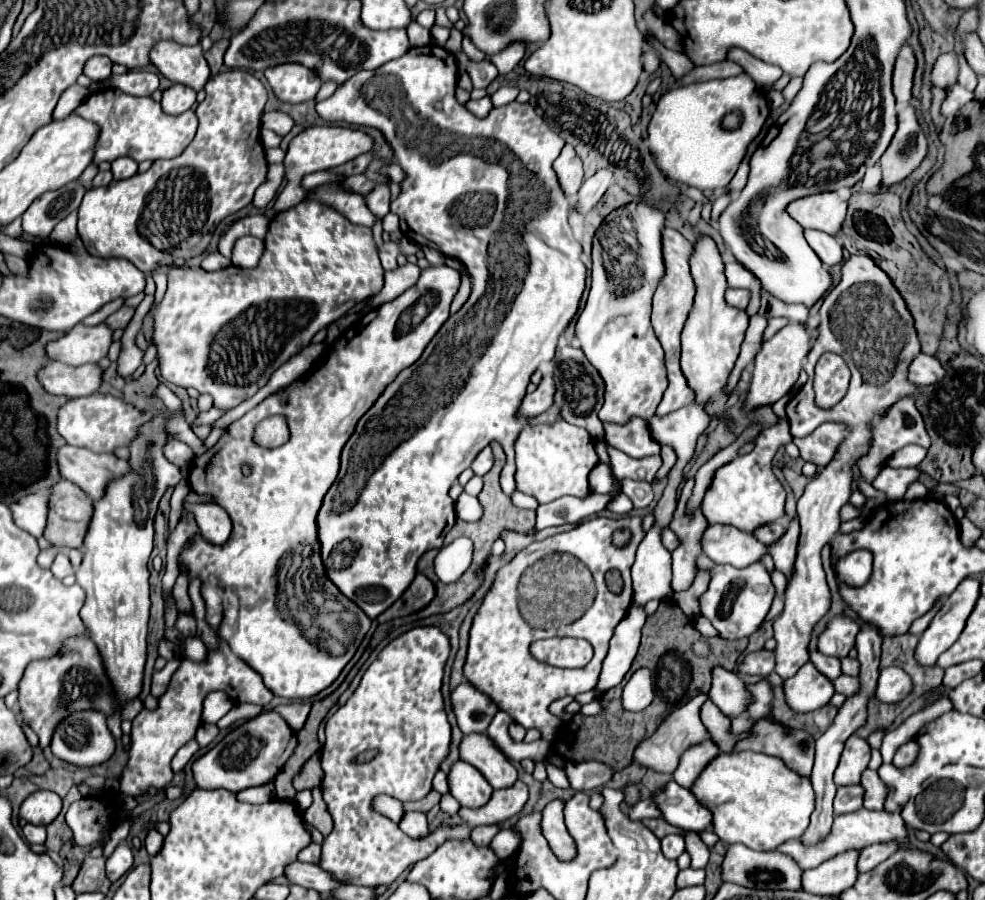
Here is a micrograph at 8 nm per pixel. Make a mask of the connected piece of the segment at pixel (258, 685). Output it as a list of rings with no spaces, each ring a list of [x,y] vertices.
[[[221,637],[217,647],[207,649],[205,661],[197,663],[183,657],[179,669],[171,677],[167,693],[159,699],[159,707],[155,711],[143,709],[133,719],[131,753],[129,753],[129,763],[121,777],[121,793],[141,795],[147,787],[163,789],[173,779],[171,759],[189,739],[195,737],[195,731],[201,723],[203,699],[211,691],[225,691],[235,701],[247,701],[261,707],[273,699],[273,693],[263,685],[261,675],[257,675],[241,659],[237,659],[237,655],[229,649],[229,645]]]

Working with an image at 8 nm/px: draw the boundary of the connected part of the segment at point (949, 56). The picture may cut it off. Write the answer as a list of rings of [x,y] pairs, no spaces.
[[[943,53],[933,67],[933,83],[941,89],[953,85],[957,81],[957,73],[959,73],[959,63],[957,63],[957,55],[951,53]]]

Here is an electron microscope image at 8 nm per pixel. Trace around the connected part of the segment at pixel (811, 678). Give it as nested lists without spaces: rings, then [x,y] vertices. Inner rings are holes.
[[[807,661],[795,677],[785,681],[785,695],[791,709],[797,713],[815,711],[829,703],[833,695],[833,683],[817,671],[817,667]]]

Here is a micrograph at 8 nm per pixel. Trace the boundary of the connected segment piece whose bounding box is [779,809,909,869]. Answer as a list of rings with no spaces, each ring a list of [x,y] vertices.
[[[855,811],[853,815],[837,815],[835,817],[835,823],[833,823],[833,829],[829,833],[829,837],[825,839],[825,843],[817,845],[817,847],[811,847],[811,849],[805,849],[801,845],[801,841],[797,839],[791,839],[789,843],[783,843],[779,849],[785,851],[785,855],[791,855],[797,865],[801,869],[813,869],[813,867],[819,867],[821,863],[833,859],[835,855],[839,853],[845,853],[845,851],[861,851],[869,845],[875,845],[875,843],[897,843],[899,849],[907,849],[909,847],[909,833],[907,833],[907,827],[905,827],[905,821],[901,819],[901,815],[889,815],[887,811]]]

